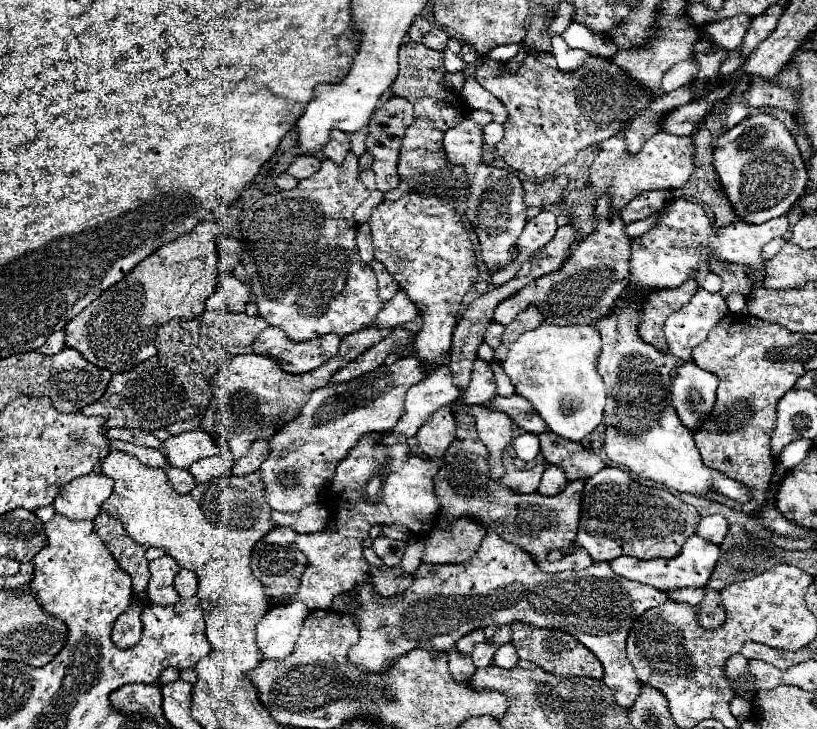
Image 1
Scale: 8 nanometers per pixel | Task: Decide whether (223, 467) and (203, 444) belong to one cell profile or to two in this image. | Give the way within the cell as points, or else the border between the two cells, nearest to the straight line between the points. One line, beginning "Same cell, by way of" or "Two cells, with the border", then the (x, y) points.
Two cells, with the border (188, 469), (195, 462), (201, 460), (201, 458), (208, 458), (209, 456), (216, 456), (222, 453), (229, 454)

